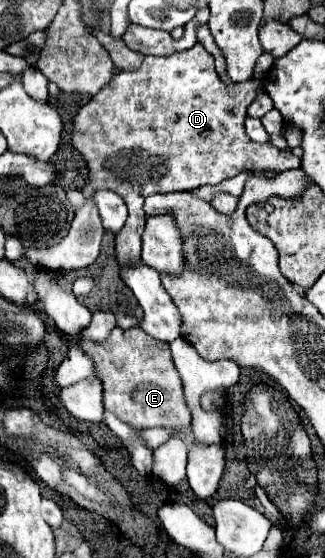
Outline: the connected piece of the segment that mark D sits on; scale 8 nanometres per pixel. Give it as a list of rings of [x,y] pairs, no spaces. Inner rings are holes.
[[[196,44],[186,52],[176,52],[164,58],[144,56],[142,64],[136,70],[114,74],[110,84],[96,96],[92,96],[86,106],[82,106],[82,110],[74,118],[72,148],[82,154],[90,170],[90,182],[84,186],[84,194],[94,192],[98,188],[110,188],[124,198],[130,212],[122,234],[116,236],[116,254],[122,266],[140,258],[140,238],[146,220],[142,204],[146,196],[194,190],[206,184],[220,184],[222,180],[234,178],[246,170],[284,172],[300,168],[300,158],[292,152],[280,150],[272,144],[254,144],[248,140],[244,132],[246,110],[262,92],[264,84],[254,78],[242,84],[222,82],[214,68],[214,56],[202,44]],[[122,148],[130,148],[132,152],[122,154]]]

